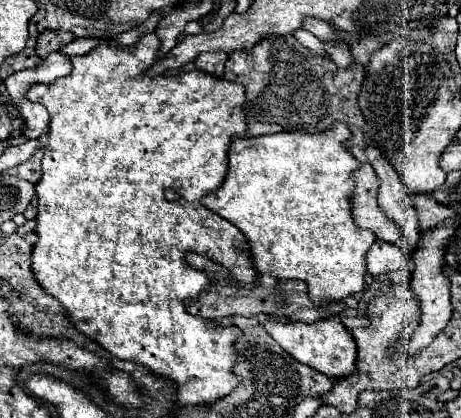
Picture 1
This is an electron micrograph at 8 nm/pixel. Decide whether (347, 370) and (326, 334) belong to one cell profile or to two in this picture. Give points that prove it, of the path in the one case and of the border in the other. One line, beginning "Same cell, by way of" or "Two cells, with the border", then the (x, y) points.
Same cell, by way of (352, 349)

